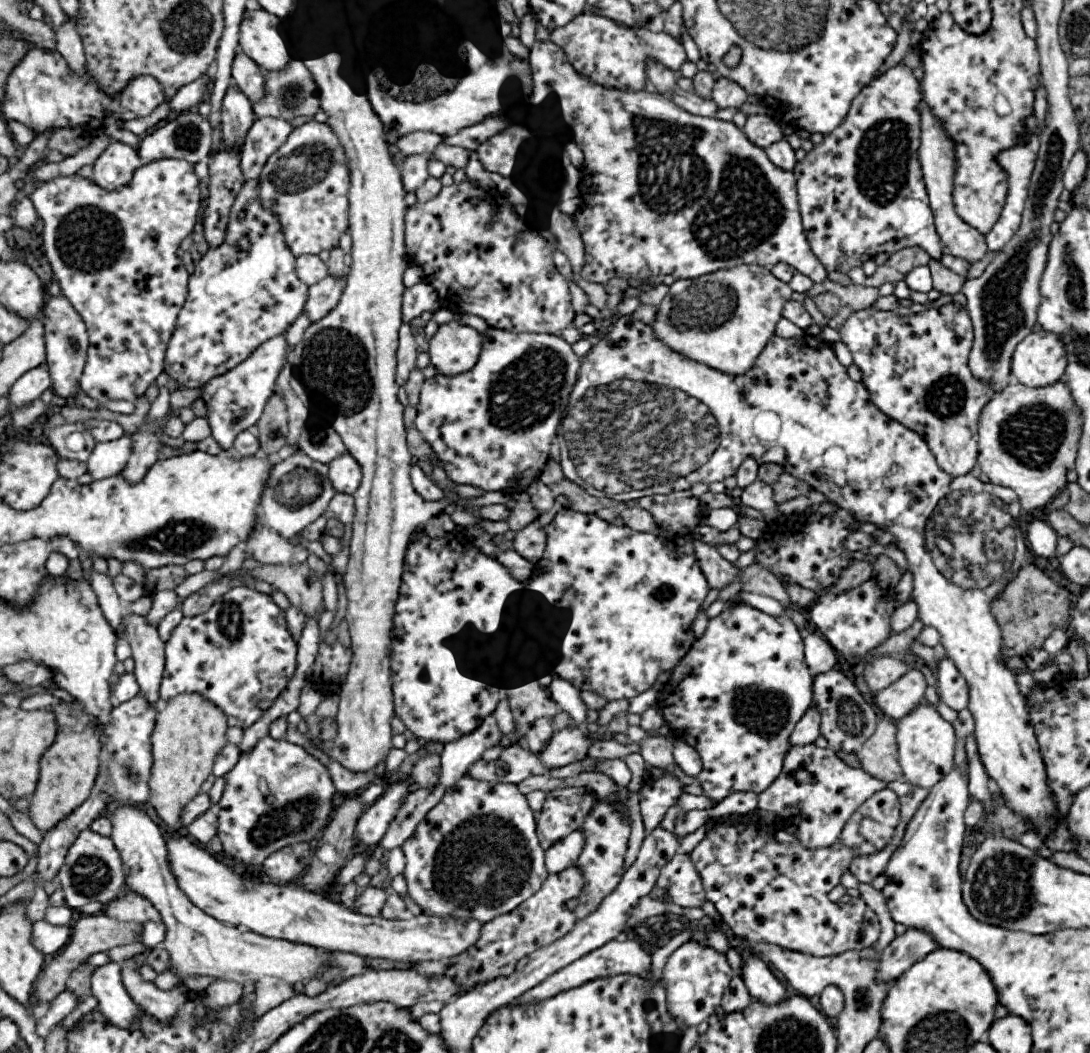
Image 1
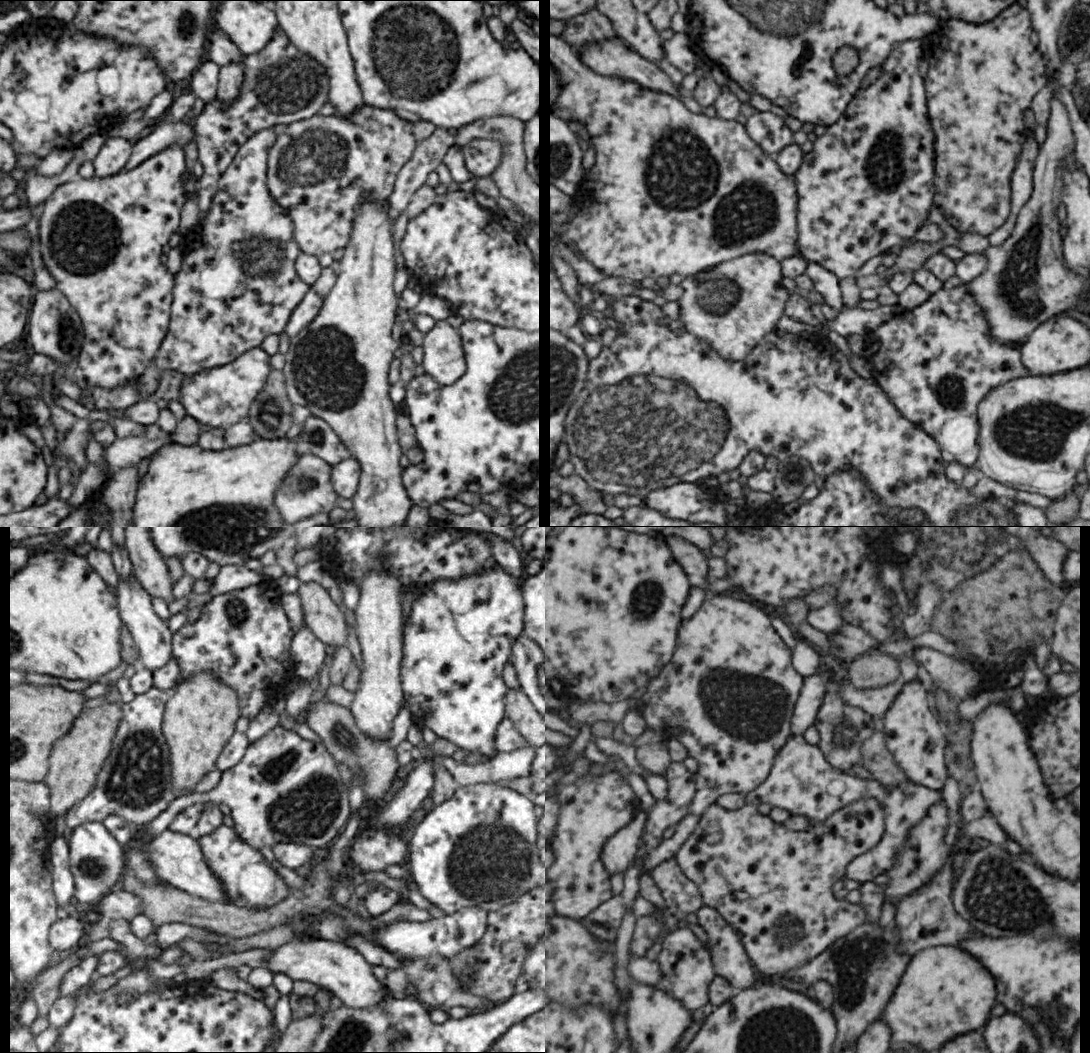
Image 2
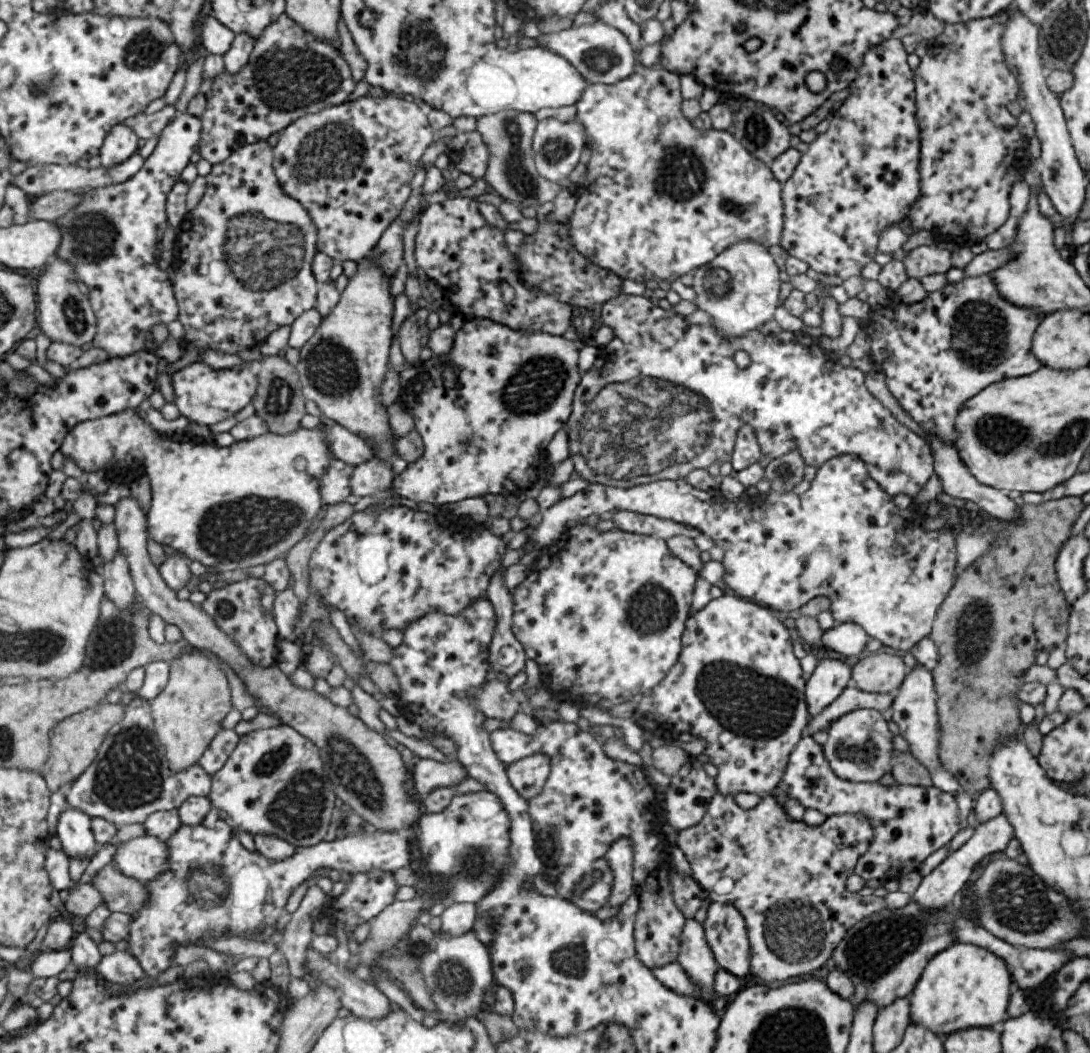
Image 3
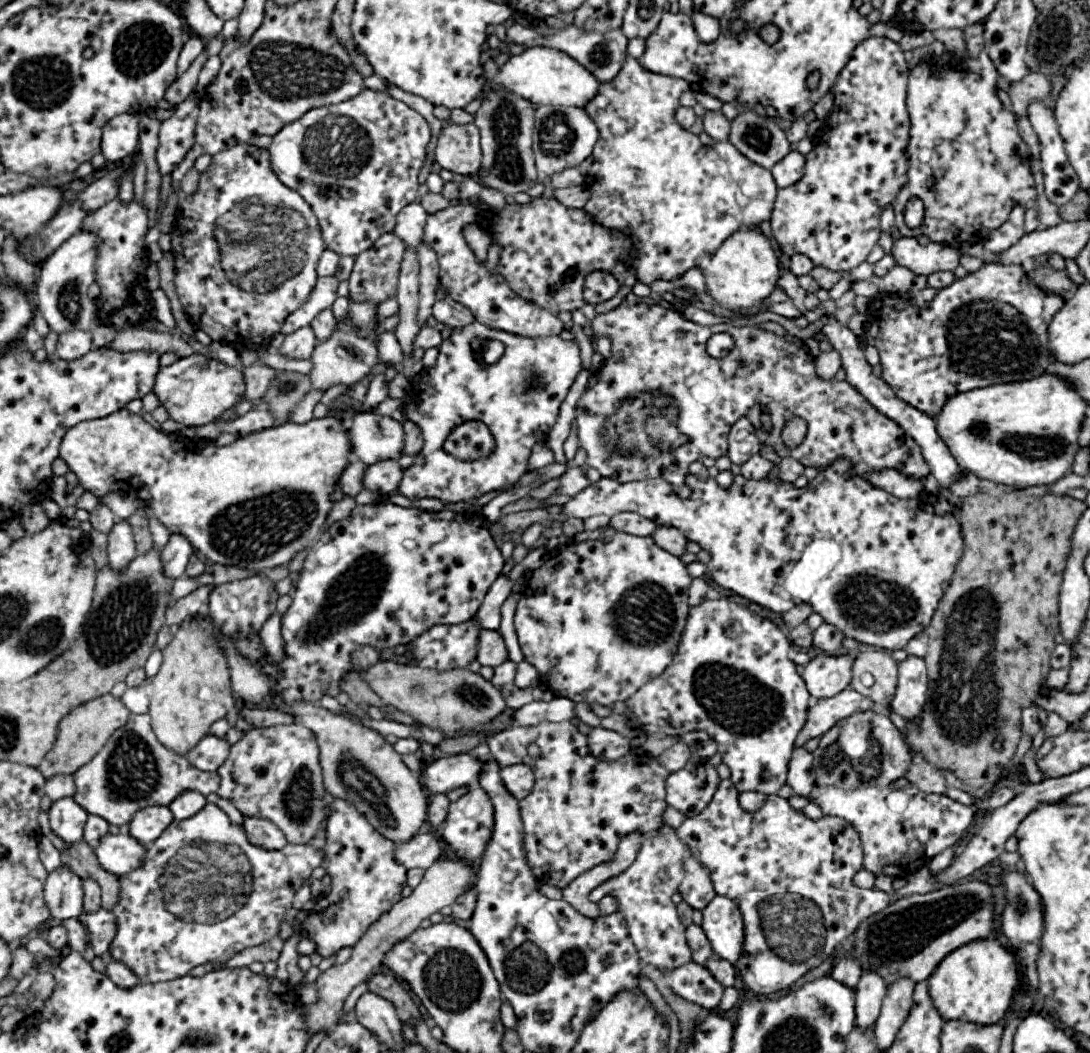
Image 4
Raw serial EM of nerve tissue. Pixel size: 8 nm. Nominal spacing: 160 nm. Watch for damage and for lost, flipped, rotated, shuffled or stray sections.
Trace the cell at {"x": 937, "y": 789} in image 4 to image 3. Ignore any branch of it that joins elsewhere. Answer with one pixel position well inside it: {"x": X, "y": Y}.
{"x": 905, "y": 771}

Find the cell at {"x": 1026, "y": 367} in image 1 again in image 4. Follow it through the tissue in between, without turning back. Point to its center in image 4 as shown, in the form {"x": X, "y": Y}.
{"x": 1087, "y": 322}

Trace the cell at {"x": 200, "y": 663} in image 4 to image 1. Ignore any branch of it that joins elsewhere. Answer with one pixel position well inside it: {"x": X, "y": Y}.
{"x": 190, "y": 731}

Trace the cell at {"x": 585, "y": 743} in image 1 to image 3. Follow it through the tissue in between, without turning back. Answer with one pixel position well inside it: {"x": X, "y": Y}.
{"x": 527, "y": 776}

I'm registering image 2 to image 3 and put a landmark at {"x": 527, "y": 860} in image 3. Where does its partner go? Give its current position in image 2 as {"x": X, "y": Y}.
{"x": 536, "y": 858}

